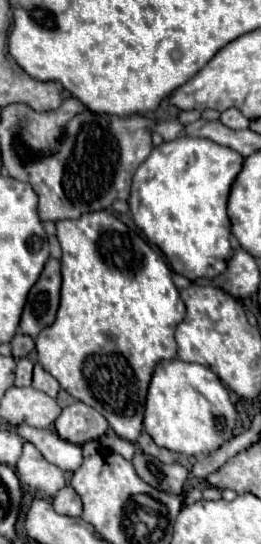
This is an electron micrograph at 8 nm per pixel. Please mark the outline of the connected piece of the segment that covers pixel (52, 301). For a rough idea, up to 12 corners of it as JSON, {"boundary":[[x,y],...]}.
{"boundary":[[48,257],[28,293],[20,333],[36,337],[54,323],[60,261]]}

